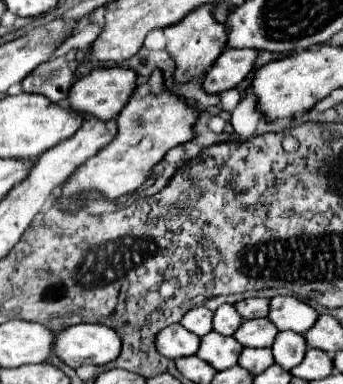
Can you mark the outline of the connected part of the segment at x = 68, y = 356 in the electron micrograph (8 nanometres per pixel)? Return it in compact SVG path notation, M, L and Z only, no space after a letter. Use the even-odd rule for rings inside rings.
M74 324L54 334L52 352L70 368L82 364L108 364L118 358L122 342L118 334L102 324Z

